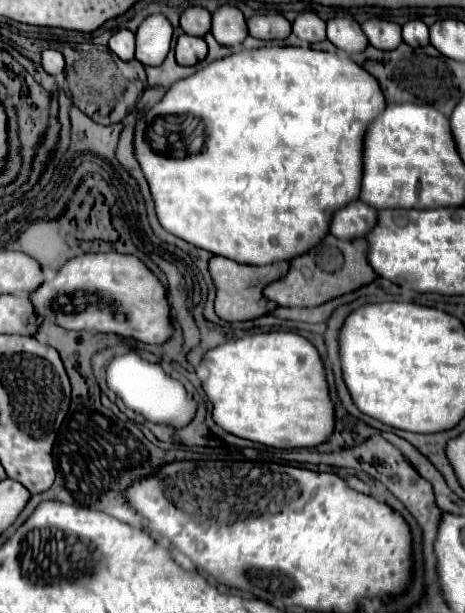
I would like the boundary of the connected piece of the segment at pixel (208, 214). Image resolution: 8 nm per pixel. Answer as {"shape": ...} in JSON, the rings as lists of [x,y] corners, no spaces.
{"shape":[[[268,46],[258,50],[238,50],[232,56],[210,62],[196,74],[188,76],[188,80],[176,82],[172,90],[168,90],[164,102],[158,102],[152,110],[144,114],[144,118],[136,126],[136,158],[142,166],[142,172],[150,184],[150,192],[156,202],[156,212],[160,224],[180,236],[182,240],[214,252],[218,256],[226,256],[240,264],[256,264],[268,266],[282,260],[292,260],[296,256],[306,254],[314,246],[318,246],[324,236],[330,232],[330,224],[334,212],[344,208],[348,202],[358,200],[360,182],[362,182],[362,152],[364,152],[364,136],[374,122],[376,116],[386,108],[386,98],[372,74],[360,68],[350,58],[342,58],[332,52],[318,52],[310,48],[296,46]]]}

